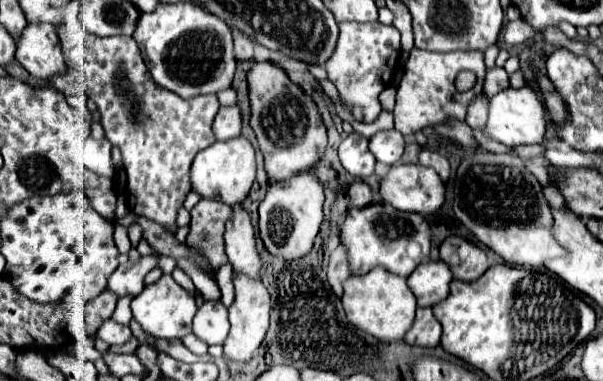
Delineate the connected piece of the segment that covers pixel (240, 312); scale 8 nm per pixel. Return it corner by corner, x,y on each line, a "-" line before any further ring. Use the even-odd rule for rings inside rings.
234,274
234,302
230,304
230,332
224,342
224,354
230,360
248,362
258,346
262,344
266,332
268,332
268,316
270,316
270,294
264,288
264,284
258,278
246,278
246,274

